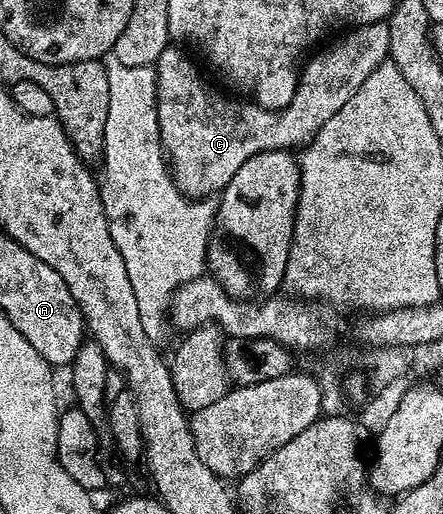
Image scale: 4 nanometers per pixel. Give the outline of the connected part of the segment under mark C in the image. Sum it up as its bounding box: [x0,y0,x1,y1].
[156,21,390,200]

